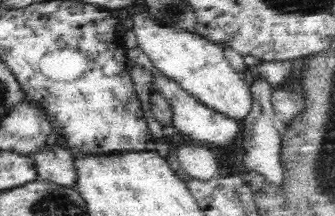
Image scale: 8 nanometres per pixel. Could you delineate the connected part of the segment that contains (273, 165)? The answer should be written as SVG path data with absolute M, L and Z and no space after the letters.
M258 77L254 78L254 82L250 85L252 106L250 112L241 121L243 126L241 145L245 150L245 157L243 157L245 168L262 173L266 181L279 185L279 181L283 179L283 171L281 171L280 162L281 136L273 122L274 115L271 105L271 92L274 88L267 81Z

